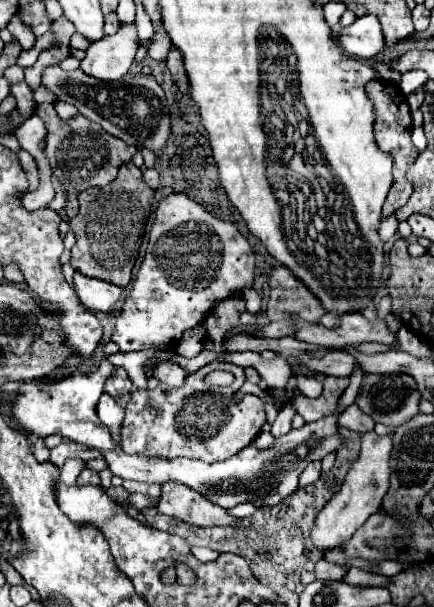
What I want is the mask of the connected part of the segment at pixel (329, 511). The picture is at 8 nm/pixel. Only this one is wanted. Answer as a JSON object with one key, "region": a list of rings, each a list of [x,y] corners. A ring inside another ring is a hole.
{"region":[[[372,430],[372,432],[366,432],[362,436],[362,450],[360,450],[358,460],[348,470],[340,492],[332,496],[332,500],[322,508],[322,512],[316,518],[316,526],[312,528],[314,546],[318,546],[322,550],[342,546],[368,520],[368,516],[372,516],[382,506],[382,498],[386,496],[386,490],[390,486],[392,448],[394,448],[392,446],[392,434],[378,436]]]}

